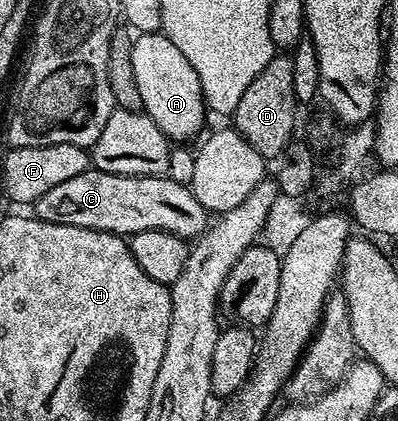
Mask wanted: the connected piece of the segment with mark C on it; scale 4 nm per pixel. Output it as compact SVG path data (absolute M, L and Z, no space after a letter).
M96 168L85 169L80 175L67 179L57 187L40 195L40 199L32 202L33 216L40 221L67 225L68 227L84 227L85 229L100 229L105 233L117 233L119 235L133 235L149 229L160 229L175 233L177 237L197 239L208 228L208 211L196 199L196 195L190 190L189 185L181 185L174 182L169 175L156 177L129 177L128 175L112 175L108 171L100 171Z

